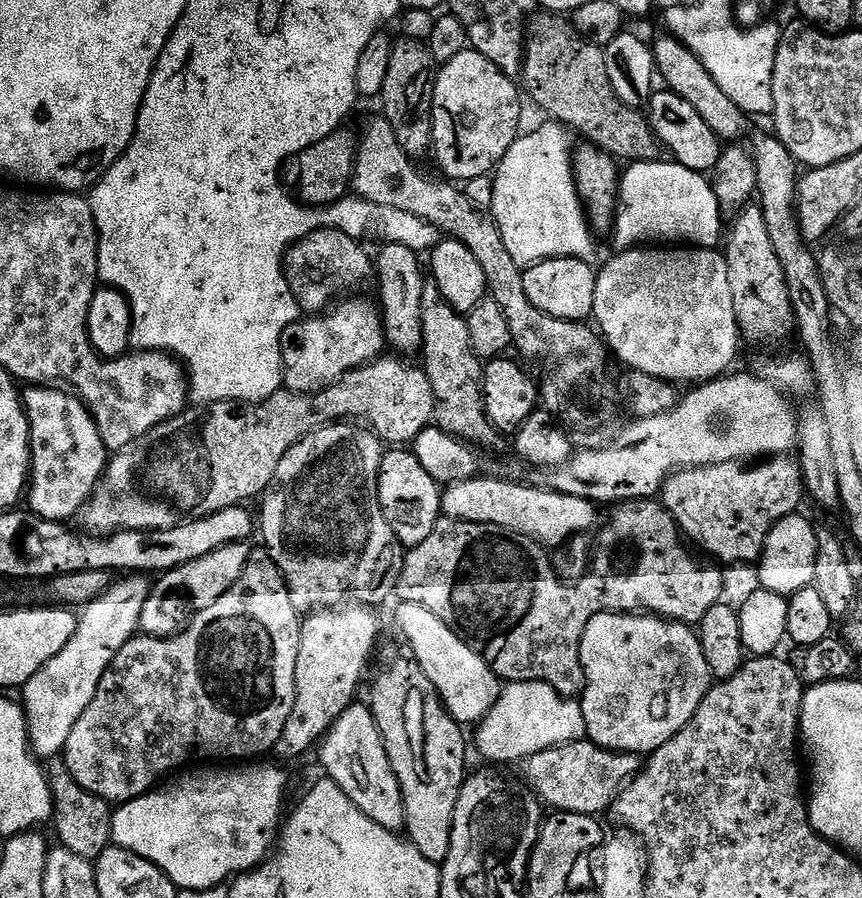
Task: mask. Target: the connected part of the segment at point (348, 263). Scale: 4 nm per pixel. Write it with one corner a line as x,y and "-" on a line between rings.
319,228
289,248
284,255
284,277
290,286
290,294
298,302
301,313
320,314
351,288
356,288
374,272
374,260
361,241
342,234
337,228

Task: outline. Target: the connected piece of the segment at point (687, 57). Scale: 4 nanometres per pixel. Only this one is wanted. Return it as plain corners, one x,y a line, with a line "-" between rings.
663,34
656,42
653,41
653,60
656,63
657,73
666,82
665,87
679,97
685,98
698,114
702,115
706,124
716,133
716,136
724,142
734,142
746,130
748,122
747,113
741,111
734,102
722,94
718,84
710,78
709,71
702,66
697,56
690,51
680,40
670,34

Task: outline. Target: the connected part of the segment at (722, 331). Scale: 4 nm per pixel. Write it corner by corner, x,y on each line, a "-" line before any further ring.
637,246
615,253
617,256
603,269
599,269
594,290
594,310
592,316
596,320
595,327
602,337
605,345
610,349
611,355
616,356
625,364
625,369
642,374
650,374
654,378
662,378
673,382
680,380
696,380
692,382
707,382
715,380
717,376
725,375
733,367
736,360
736,351
742,345
739,324
734,314
733,299
730,296
729,275
727,262
719,251
711,248
694,248
691,246

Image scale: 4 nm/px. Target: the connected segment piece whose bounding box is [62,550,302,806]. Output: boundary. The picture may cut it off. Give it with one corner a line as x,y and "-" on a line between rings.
253,551
252,557
246,562
246,568
242,570
242,576
238,578
238,582
234,582
232,589
222,594
222,598
218,598
214,606
206,606
206,610
191,617
182,631
177,632
175,636
137,634
126,642
126,646
122,646
122,650
118,650
114,662
106,670
94,694
94,702
86,706
82,718
78,718
78,726
74,726
70,738
66,738
62,758
70,774
74,774
74,782
78,782
82,790
90,790
90,794
102,798
107,804
119,806
139,796
145,796
169,774
183,769
187,765
184,764
187,760
196,760
192,762
252,762
263,757
260,756
263,752
271,753
276,743
282,738
286,718
290,718
290,710
294,706
294,666
298,666
301,623
301,613
297,612
290,598
288,587
278,566
268,557
267,551

